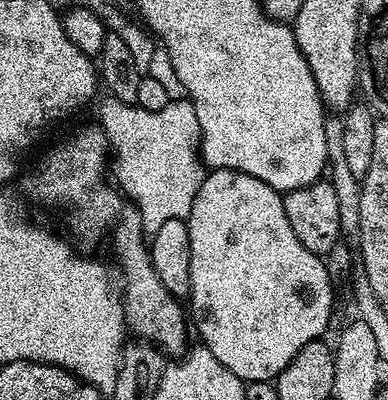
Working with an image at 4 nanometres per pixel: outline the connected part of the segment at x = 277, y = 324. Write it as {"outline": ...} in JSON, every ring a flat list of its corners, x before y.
{"outline":[[213,168,200,181,200,189,194,198,194,206,190,210,187,221,190,230,190,320,194,325,194,332,200,335,199,343,230,370,240,380,251,382,253,380,275,381,286,366,290,366,294,354,306,346,306,342,314,342,321,339,328,328,328,319,332,316,332,276,328,273,325,261,316,256,294,235,294,229,290,227,290,218,286,218,284,209,284,197,281,193,274,191,262,178,254,178,250,174,242,174,238,170,226,170,225,168]]}

